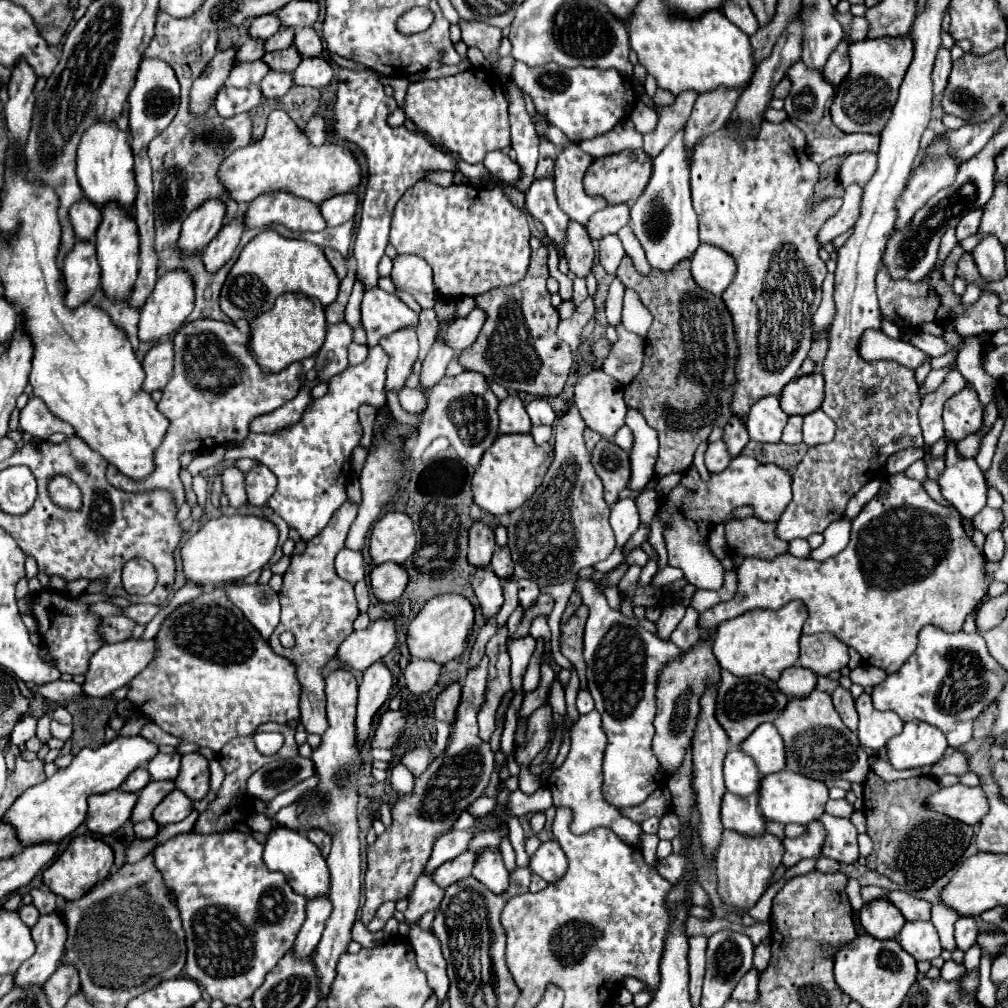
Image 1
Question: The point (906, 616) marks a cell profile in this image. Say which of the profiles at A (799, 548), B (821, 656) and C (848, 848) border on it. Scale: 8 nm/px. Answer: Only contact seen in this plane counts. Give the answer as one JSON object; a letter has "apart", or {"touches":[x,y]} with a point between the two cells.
{"A":{"touches":[798,556]},"B":{"touches":[829,632]},"C":"apart"}

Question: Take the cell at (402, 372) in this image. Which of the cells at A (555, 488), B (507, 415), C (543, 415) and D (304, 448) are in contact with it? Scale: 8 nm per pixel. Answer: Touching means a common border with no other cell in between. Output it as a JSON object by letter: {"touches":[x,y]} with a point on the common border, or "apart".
{"A":"apart","B":"apart","C":"apart","D":{"touches":[385,369]}}

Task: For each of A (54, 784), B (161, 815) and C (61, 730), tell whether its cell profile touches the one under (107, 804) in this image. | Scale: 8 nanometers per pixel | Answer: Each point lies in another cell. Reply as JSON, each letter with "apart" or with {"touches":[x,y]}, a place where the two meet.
{"A":{"touches":[95,794]},"B":"apart","C":"apart"}

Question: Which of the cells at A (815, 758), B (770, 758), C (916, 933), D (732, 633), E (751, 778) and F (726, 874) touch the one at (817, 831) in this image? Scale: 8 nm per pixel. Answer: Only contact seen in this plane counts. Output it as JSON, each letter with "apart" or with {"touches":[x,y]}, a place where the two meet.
{"A":"apart","B":"apart","C":"apart","D":"apart","E":"apart","F":{"touches":[783,853]}}

